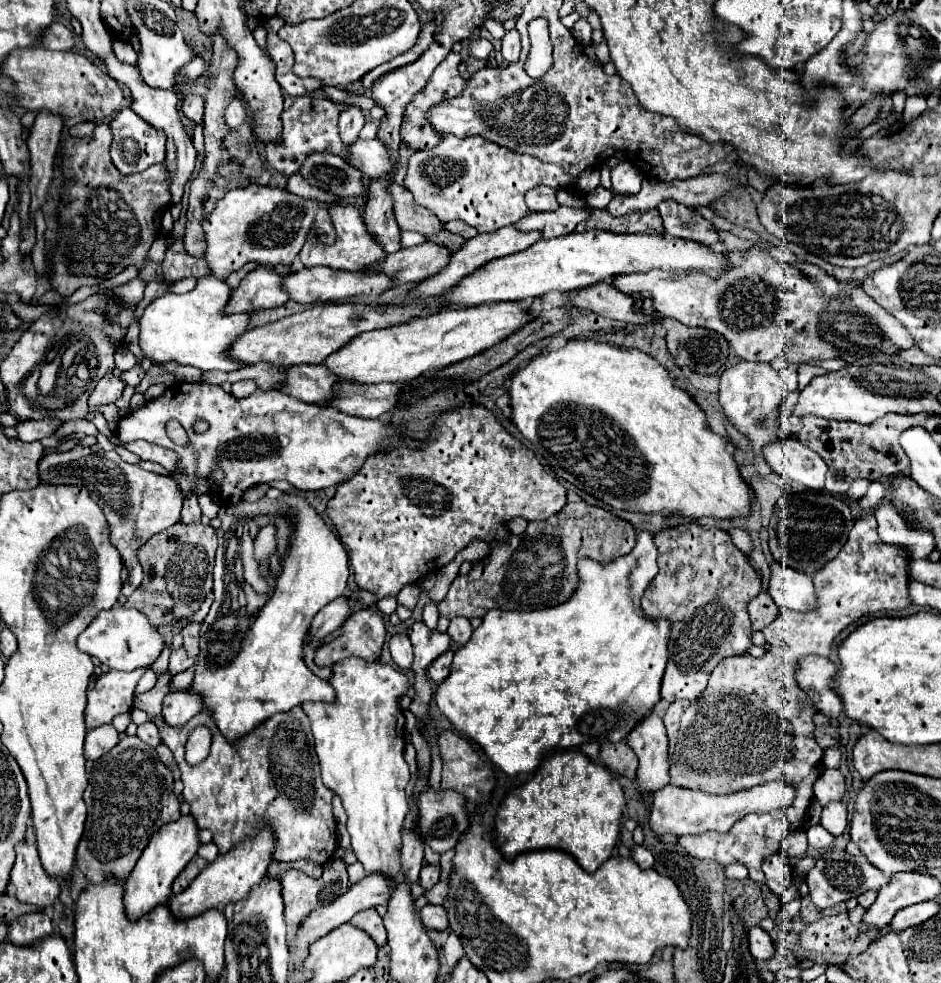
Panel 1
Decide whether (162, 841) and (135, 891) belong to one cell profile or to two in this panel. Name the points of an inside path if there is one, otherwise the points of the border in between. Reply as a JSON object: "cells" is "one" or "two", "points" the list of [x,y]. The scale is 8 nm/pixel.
{"cells":"one","points":[[160,863]]}

